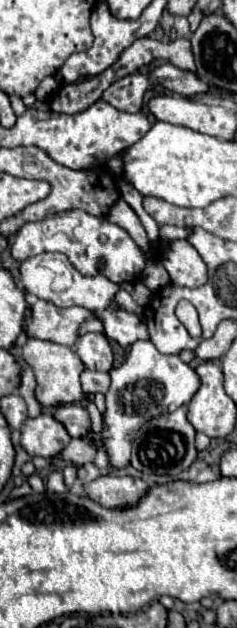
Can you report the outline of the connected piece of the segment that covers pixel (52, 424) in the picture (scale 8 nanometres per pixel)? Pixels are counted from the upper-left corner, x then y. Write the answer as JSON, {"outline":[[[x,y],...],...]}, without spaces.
{"outline":[[[42,413],[38,417],[28,417],[20,429],[20,445],[22,449],[34,457],[54,457],[70,443],[70,435],[64,425],[58,423],[50,413]]]}

